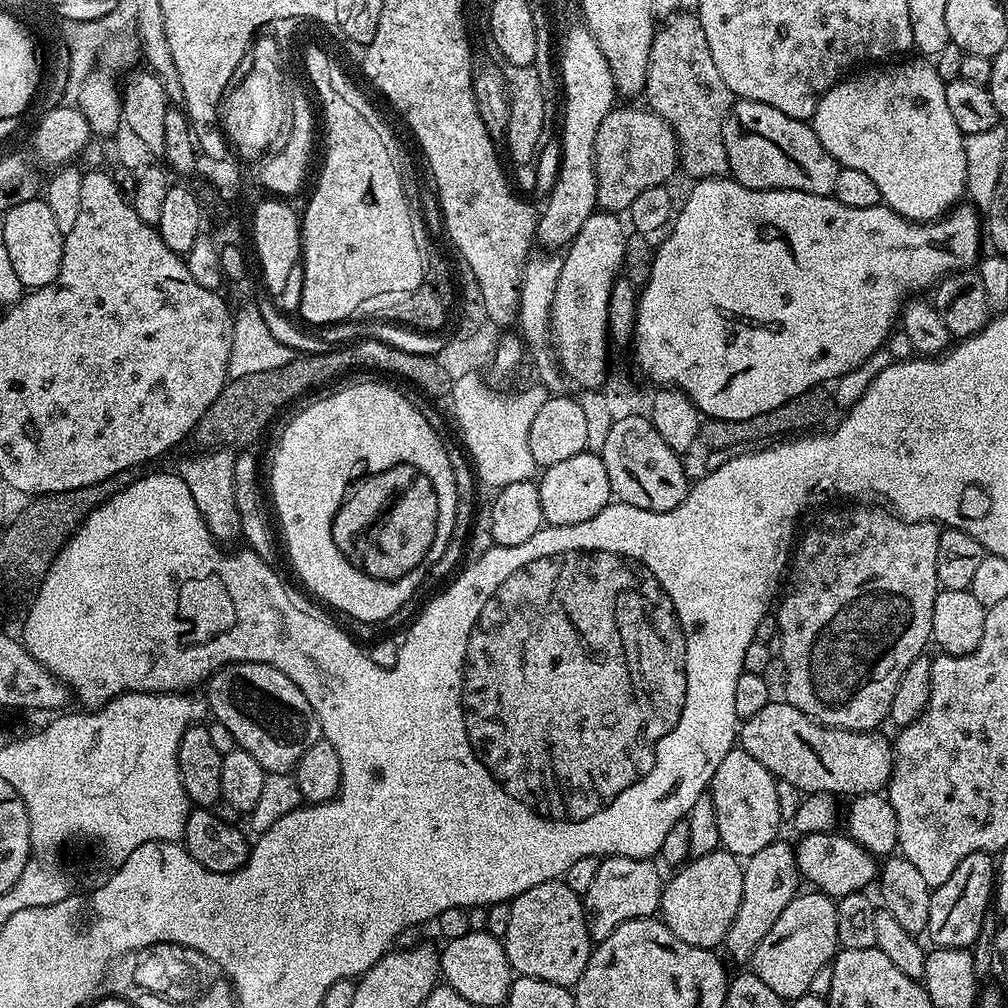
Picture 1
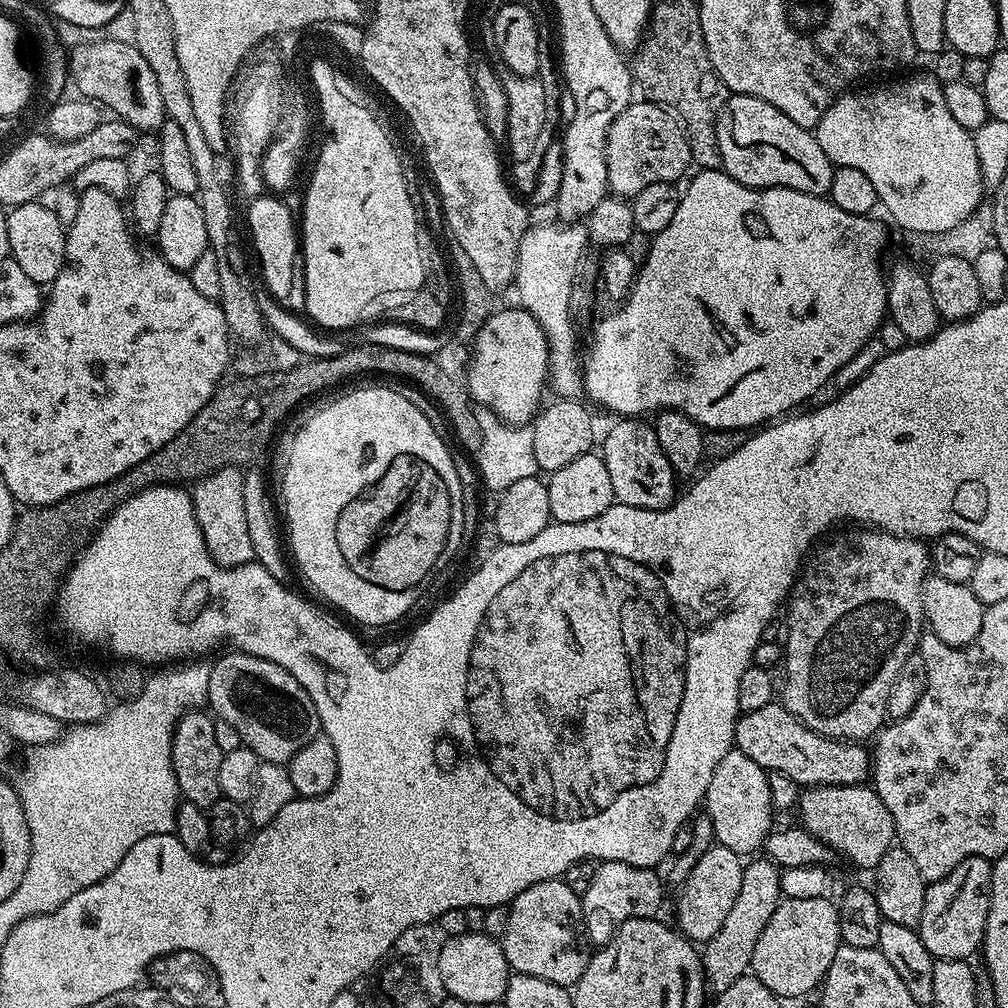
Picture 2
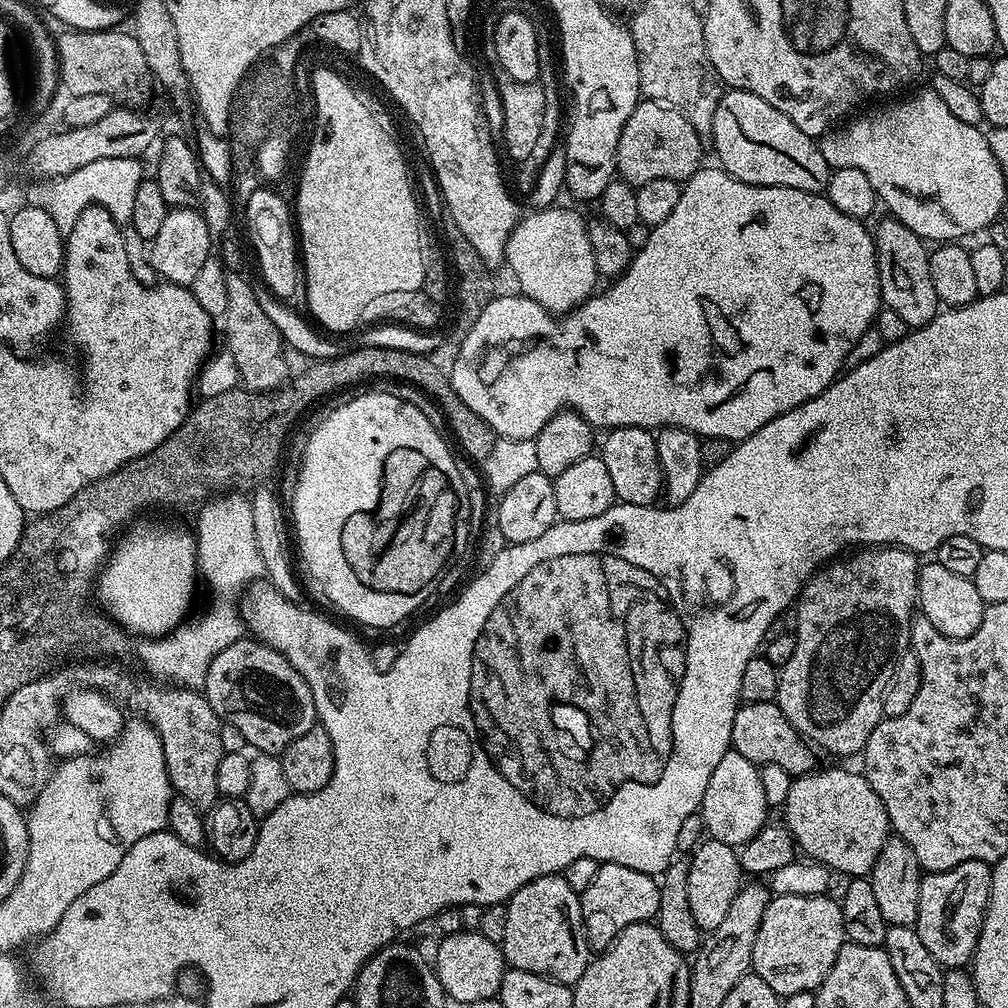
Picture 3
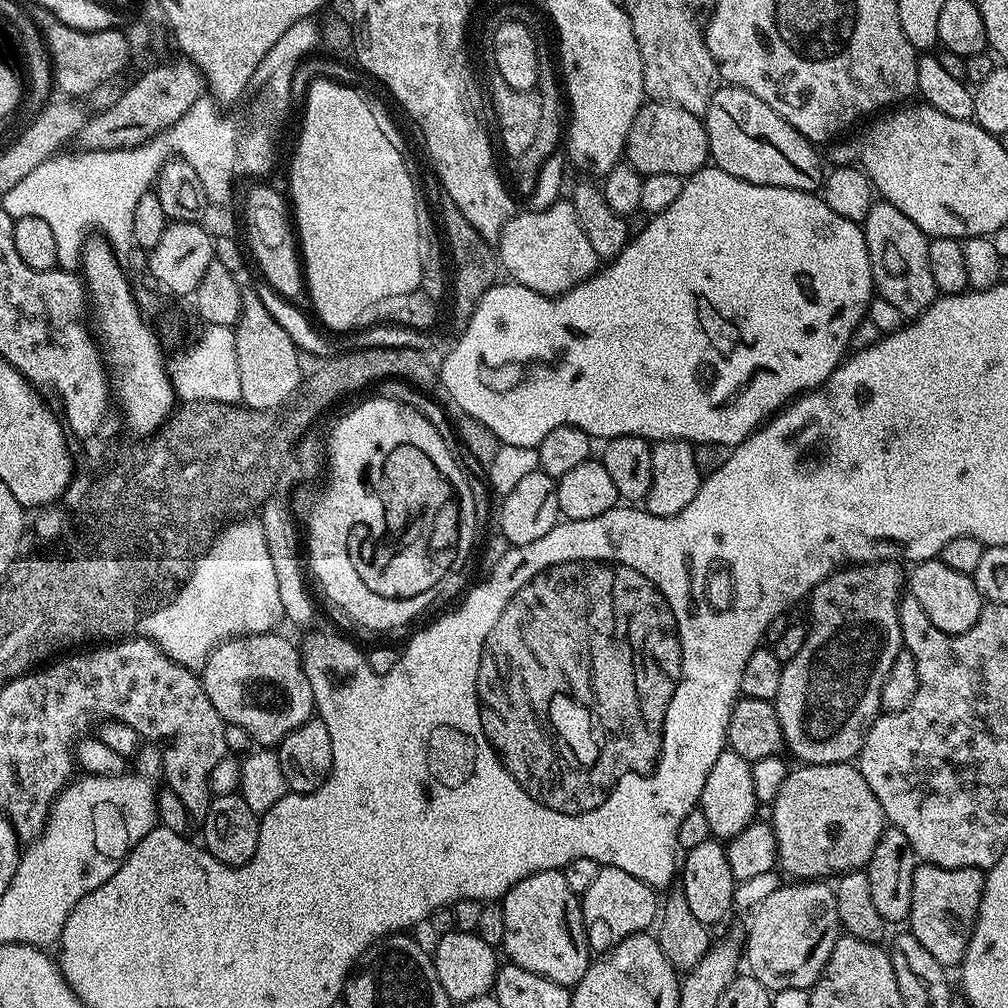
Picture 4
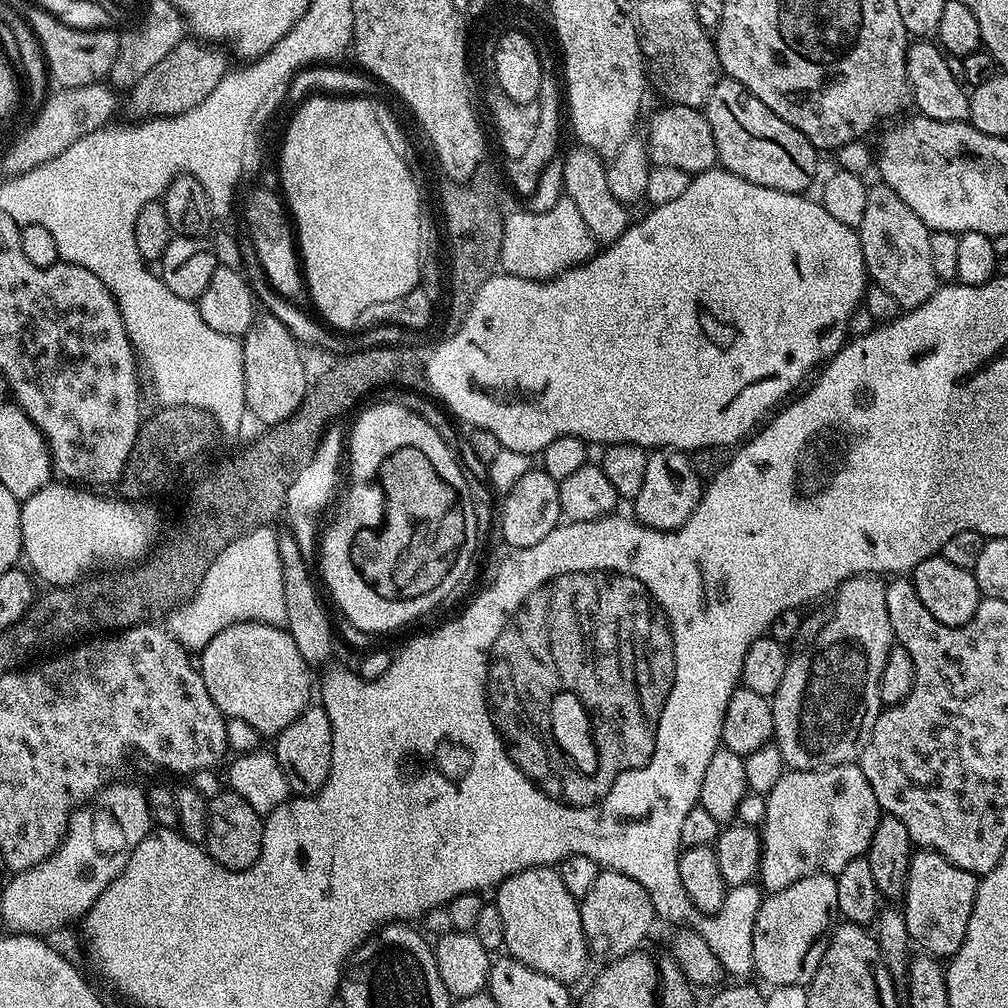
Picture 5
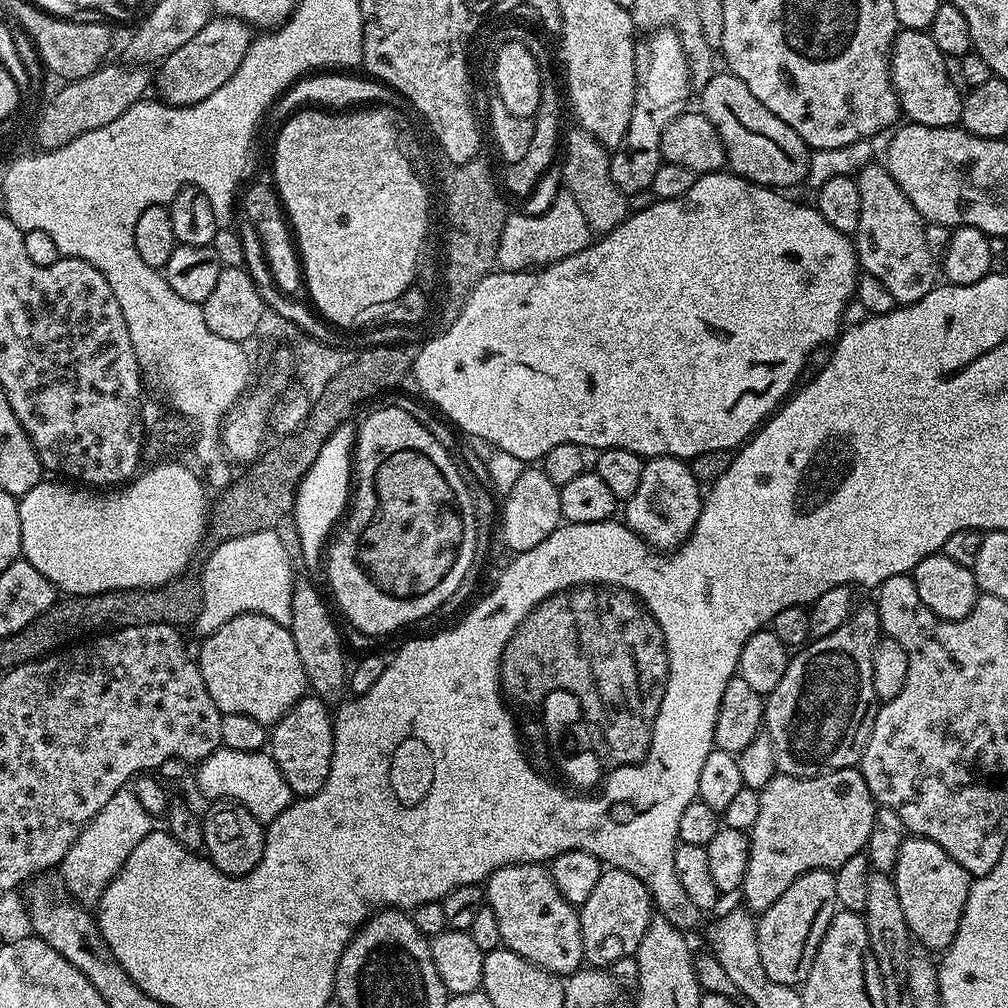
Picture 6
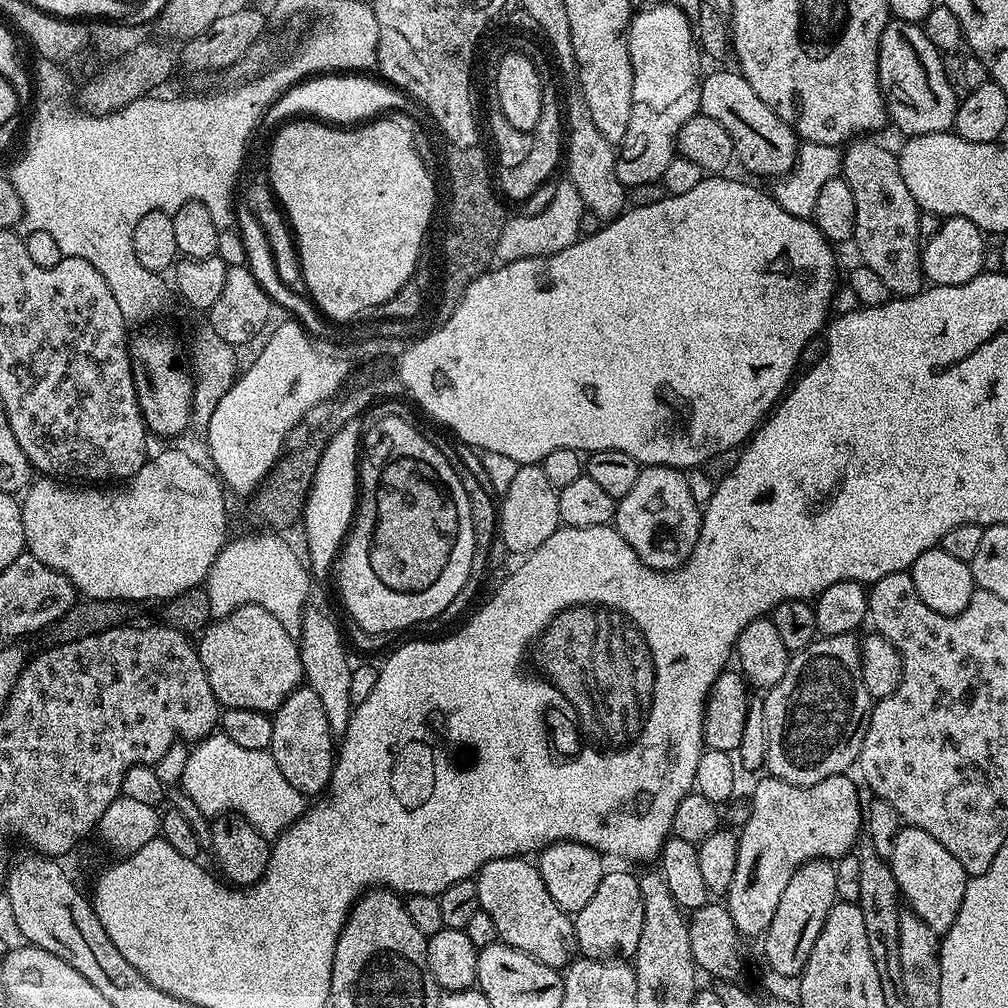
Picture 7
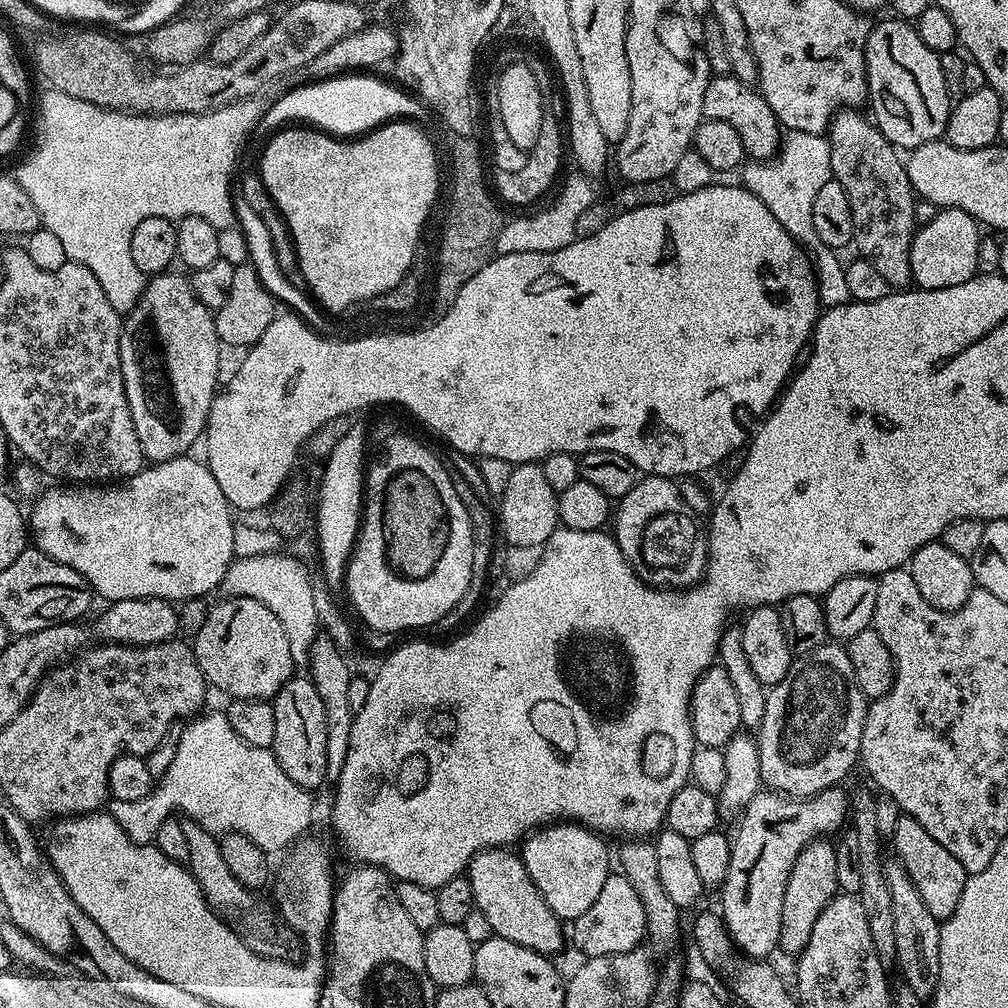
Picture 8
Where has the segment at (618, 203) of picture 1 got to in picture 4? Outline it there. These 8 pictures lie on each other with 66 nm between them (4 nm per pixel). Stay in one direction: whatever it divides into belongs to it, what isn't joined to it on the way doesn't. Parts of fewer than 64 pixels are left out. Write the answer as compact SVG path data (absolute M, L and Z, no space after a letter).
M653 99L641 104L630 126L626 160L643 177L650 174L678 174L685 178L691 176L710 160L703 119L671 102Z

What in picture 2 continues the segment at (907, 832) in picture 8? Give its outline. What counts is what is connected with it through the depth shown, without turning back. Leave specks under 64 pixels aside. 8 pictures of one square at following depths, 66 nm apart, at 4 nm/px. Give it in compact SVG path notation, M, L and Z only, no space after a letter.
M981 856L966 858L946 878L927 885L918 931L936 960L968 960L981 951L992 897L992 866L993 861Z

